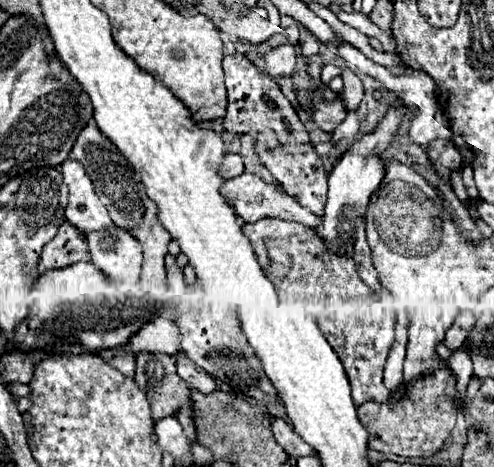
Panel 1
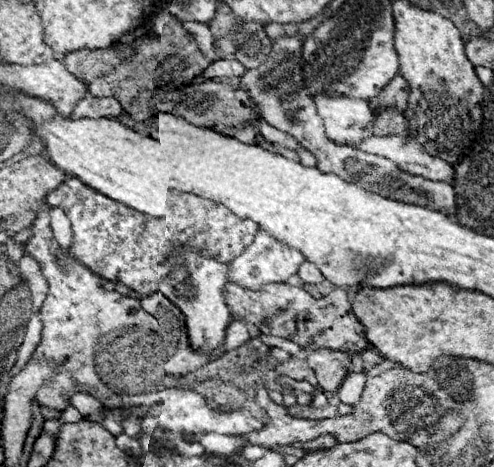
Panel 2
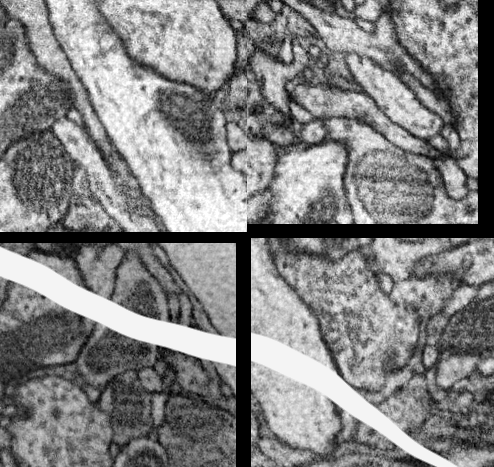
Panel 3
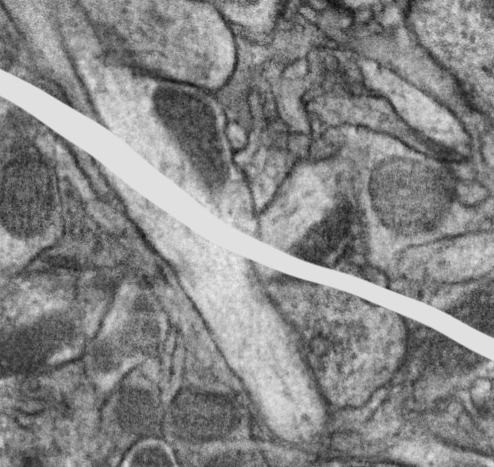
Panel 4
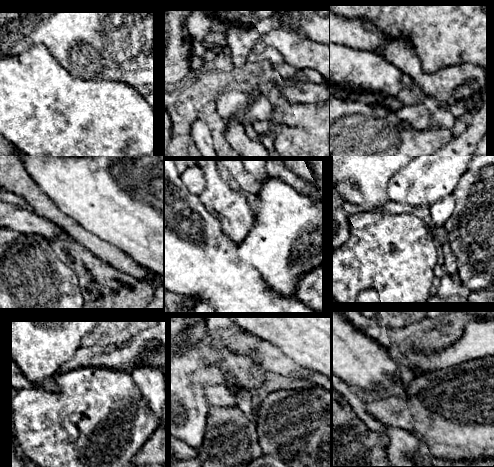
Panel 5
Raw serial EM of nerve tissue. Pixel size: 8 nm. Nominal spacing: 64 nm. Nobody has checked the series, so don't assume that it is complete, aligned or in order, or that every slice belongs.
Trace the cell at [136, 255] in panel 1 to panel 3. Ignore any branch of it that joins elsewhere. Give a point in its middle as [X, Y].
[97, 264]

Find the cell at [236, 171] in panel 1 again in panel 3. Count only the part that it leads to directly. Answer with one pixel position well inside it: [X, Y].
[237, 139]

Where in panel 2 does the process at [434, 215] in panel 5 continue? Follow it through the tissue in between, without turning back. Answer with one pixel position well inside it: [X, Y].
[34, 326]

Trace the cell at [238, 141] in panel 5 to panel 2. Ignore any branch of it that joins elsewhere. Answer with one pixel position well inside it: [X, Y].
[330, 367]

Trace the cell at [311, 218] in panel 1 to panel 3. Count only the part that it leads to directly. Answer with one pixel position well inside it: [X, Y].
[252, 161]

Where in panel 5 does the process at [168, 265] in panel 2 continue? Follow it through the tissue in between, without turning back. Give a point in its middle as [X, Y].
[294, 235]

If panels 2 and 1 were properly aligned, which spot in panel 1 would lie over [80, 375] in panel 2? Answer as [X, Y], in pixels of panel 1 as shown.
[459, 241]

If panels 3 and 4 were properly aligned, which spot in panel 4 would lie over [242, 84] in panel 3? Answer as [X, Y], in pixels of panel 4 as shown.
[242, 85]

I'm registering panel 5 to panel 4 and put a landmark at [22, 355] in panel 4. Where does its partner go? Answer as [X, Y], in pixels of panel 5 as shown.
[108, 444]

